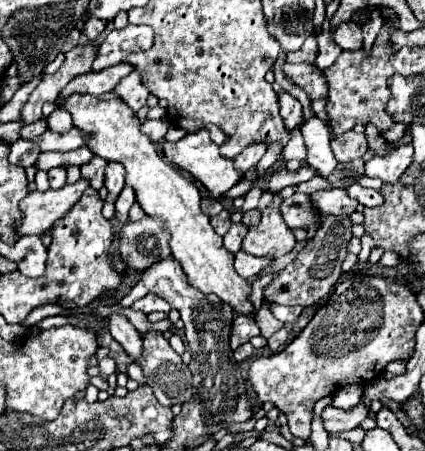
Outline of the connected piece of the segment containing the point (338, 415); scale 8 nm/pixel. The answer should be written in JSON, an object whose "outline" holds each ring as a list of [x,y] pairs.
{"outline":[[[361,402],[357,404],[353,410],[337,410],[337,408],[331,408],[327,406],[323,410],[323,422],[325,422],[325,430],[331,434],[331,432],[345,432],[345,430],[353,430],[357,428],[365,418],[367,418],[369,410],[367,406]]]}

